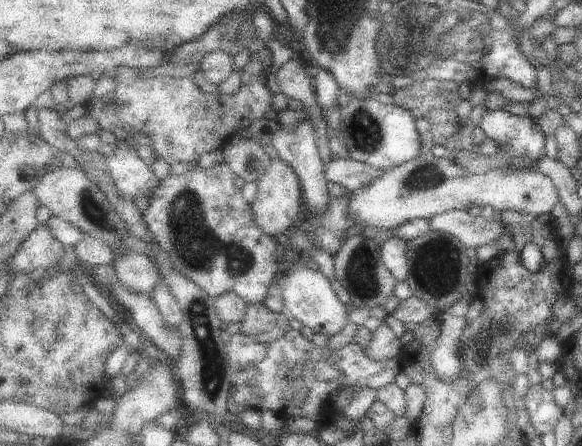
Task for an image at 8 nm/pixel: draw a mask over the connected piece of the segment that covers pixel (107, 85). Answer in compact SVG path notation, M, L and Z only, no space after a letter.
M270 47L254 52L243 70L245 87L235 95L202 91L193 76L144 78L138 68L110 68L106 73L97 75L96 90L87 105L88 114L95 117L102 129L111 130L120 140L129 138L130 134L144 132L153 142L156 159L163 158L169 165L185 160L194 166L205 153L223 149L237 133L237 127L243 127L233 123L239 119L243 123L253 123L267 117L267 109L273 110L275 95L267 86L267 77L262 74L262 69L273 61L274 53Z

